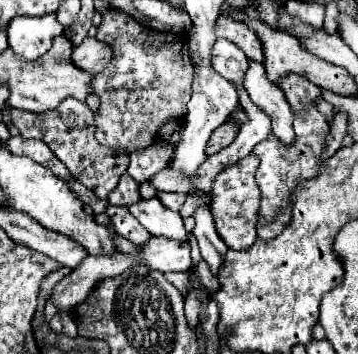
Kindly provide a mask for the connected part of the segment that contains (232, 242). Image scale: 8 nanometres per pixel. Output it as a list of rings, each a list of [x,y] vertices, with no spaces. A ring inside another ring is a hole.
[[[255,153],[239,159],[235,165],[227,165],[215,179],[209,191],[211,213],[215,219],[215,229],[229,249],[249,249],[257,239],[257,211],[259,211],[259,187],[255,183],[255,171],[259,167],[259,157]]]

